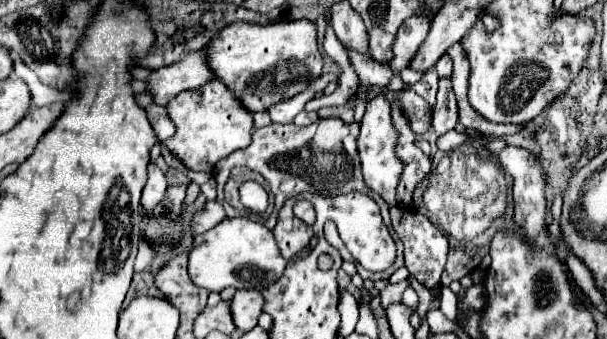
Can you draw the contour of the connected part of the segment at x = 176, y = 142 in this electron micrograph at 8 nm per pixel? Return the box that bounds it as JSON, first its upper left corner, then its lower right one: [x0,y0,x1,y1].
[165,78,255,172]

